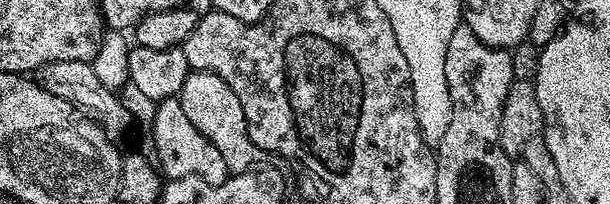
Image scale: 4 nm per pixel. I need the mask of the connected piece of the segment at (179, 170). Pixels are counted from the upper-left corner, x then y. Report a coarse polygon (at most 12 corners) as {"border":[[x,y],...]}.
{"border":[[179,96],[152,113],[155,164],[168,179],[220,185],[222,154]]}

